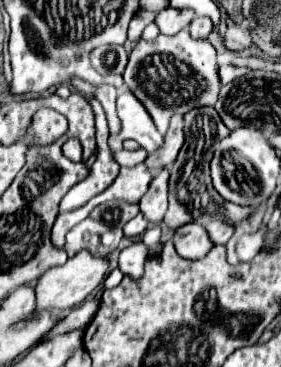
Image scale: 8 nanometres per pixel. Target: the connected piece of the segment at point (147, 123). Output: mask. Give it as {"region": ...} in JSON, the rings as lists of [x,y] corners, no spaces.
{"region":[[[128,88],[120,90],[116,106],[118,106],[118,116],[122,120],[122,130],[120,130],[118,136],[108,138],[108,146],[110,146],[112,152],[122,150],[124,138],[136,140],[148,154],[154,154],[156,148],[162,148],[164,138],[154,128],[154,122],[152,122],[150,114],[146,112],[144,104],[138,98],[134,98],[128,92]]]}

